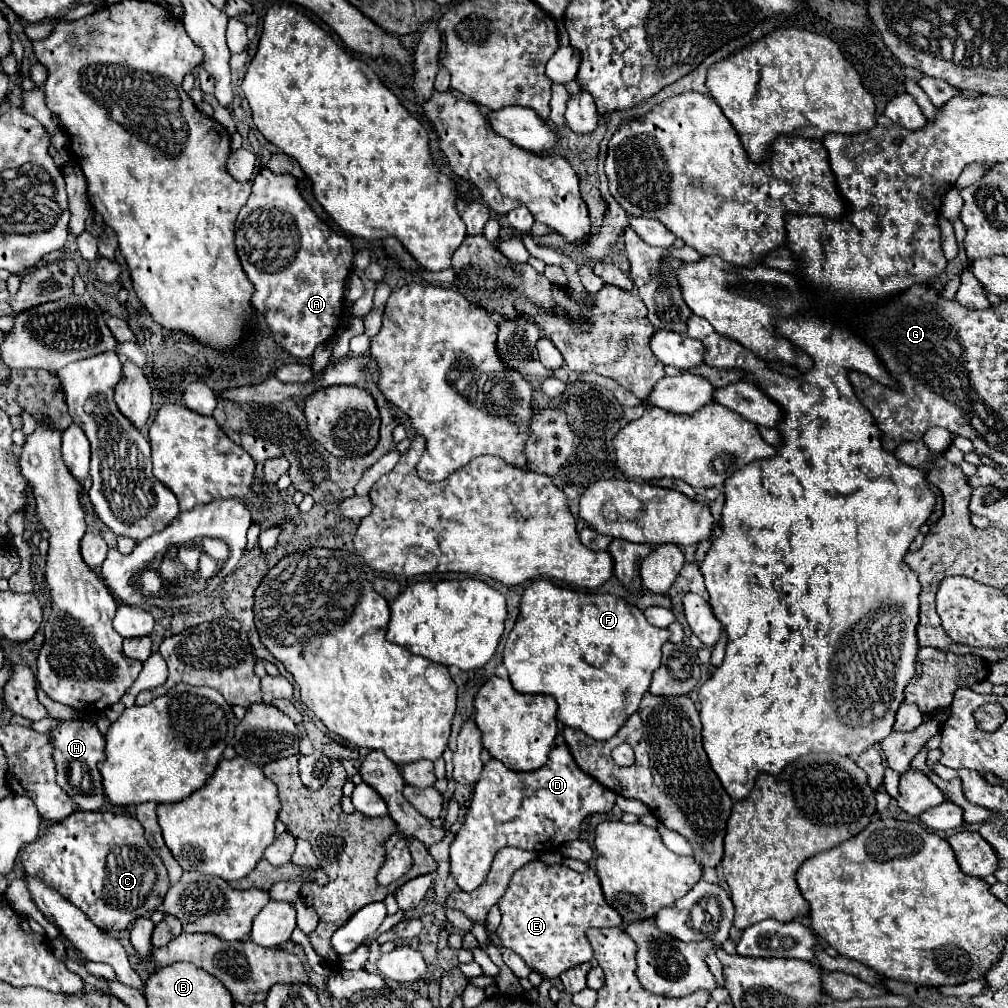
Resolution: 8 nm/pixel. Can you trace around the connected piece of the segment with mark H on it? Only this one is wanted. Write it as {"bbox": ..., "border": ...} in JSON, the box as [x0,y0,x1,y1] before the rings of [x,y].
{"bbox":[51,720,113,812],"border":[[[67,720],[61,722],[59,728],[51,730],[51,740],[55,744],[53,760],[57,764],[57,784],[77,802],[79,810],[99,812],[103,808],[111,808],[113,804],[107,804],[107,798],[103,796],[101,772],[97,768],[97,764],[105,760],[105,738],[97,726],[81,720]]]}

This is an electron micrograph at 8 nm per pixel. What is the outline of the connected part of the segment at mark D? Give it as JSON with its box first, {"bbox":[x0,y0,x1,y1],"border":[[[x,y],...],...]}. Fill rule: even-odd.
{"bbox":[451,744,617,890],"border":[[[565,744],[555,746],[543,768],[533,772],[509,770],[503,762],[491,758],[481,780],[473,788],[471,806],[461,830],[451,844],[451,874],[461,890],[475,890],[487,876],[493,856],[505,846],[517,846],[531,852],[557,850],[561,844],[579,838],[579,824],[595,812],[607,812],[615,806],[617,794],[575,766]]]}

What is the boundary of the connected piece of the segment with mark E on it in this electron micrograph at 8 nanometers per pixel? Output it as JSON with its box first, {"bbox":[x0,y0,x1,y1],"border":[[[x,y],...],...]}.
{"bbox":[497,860,621,980],"border":[[[531,860],[513,874],[497,908],[503,916],[497,928],[501,946],[519,954],[529,968],[549,980],[593,958],[593,948],[585,936],[587,928],[621,924],[621,916],[605,902],[593,870],[579,874],[561,864],[545,864],[541,860]]]}

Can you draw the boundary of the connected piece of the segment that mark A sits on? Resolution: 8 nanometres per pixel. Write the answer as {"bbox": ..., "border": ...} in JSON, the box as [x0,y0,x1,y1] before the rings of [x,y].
{"bbox":[235,168,353,358],"border":[[[263,168],[255,176],[251,196],[239,210],[239,216],[235,220],[235,248],[243,272],[247,274],[255,290],[255,294],[251,296],[251,304],[257,314],[265,318],[273,340],[295,358],[311,358],[313,350],[319,344],[331,340],[341,326],[339,318],[343,314],[345,280],[351,272],[353,262],[353,244],[349,242],[349,238],[335,234],[317,218],[317,214],[299,194],[297,180],[293,176],[273,174],[269,168]]]}

